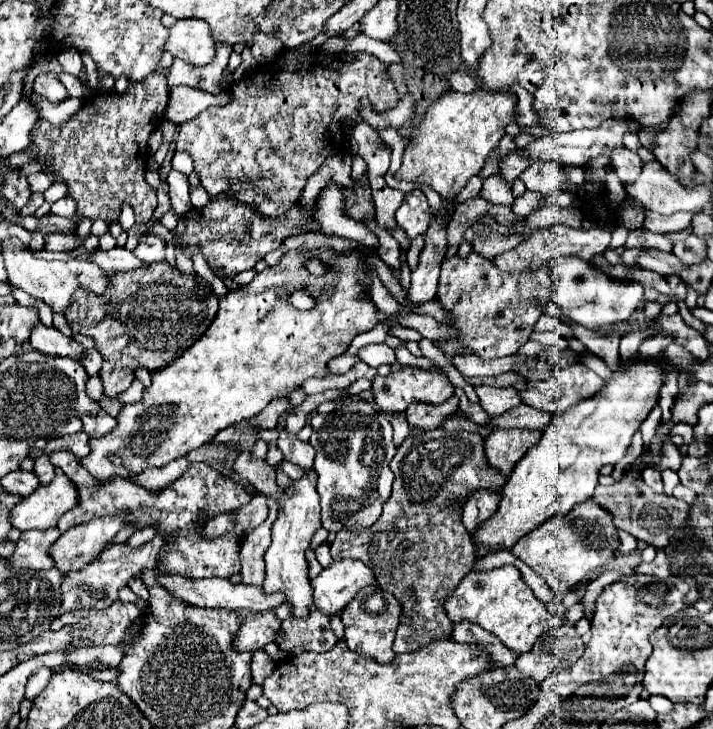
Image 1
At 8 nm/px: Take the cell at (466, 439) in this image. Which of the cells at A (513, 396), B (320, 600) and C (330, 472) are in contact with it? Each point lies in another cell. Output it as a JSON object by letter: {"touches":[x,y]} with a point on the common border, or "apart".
{"A":"apart","B":{"touches":[361,562]},"C":{"touches":[385,501]}}

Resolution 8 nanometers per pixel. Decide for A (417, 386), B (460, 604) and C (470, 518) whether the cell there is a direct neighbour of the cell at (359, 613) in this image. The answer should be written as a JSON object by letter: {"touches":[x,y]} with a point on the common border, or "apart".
{"A":"apart","B":"apart","C":"apart"}

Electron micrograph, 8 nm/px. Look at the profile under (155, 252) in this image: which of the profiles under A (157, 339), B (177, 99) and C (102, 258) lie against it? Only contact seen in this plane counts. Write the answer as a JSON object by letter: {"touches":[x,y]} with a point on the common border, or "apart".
{"A":{"touches":[155,262]},"B":"apart","C":{"touches":[138,258]}}

